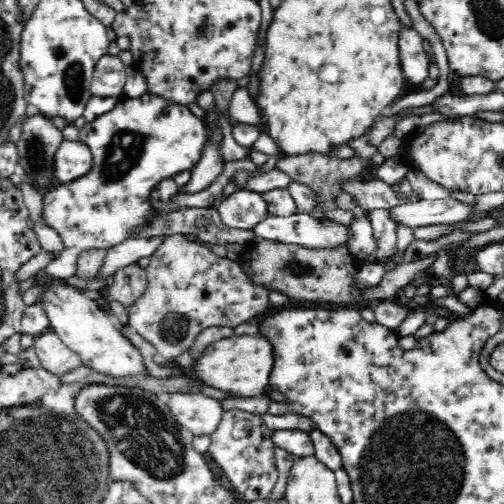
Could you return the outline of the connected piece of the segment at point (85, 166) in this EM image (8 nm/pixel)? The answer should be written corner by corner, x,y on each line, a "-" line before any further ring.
65,140
60,142
52,158
52,177
57,183
70,182
90,170
91,154
86,143

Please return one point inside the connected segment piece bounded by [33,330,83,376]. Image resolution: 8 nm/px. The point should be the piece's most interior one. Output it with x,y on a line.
55,357

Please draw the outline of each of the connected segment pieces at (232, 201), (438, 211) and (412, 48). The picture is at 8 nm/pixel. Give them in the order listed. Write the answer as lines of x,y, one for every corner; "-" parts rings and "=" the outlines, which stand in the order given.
236,190
216,206
219,217
226,226
247,230
269,214
260,193
=
450,197
443,200
416,200
398,204
388,210
388,217
408,228
460,222
470,216
473,206
=
403,25
399,42
401,68
407,83
415,89
429,78
428,56
422,47
423,41
416,29

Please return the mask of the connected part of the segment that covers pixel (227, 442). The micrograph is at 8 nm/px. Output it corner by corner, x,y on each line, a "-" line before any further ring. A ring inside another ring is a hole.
232,408
222,413
216,430
209,434
208,454
230,480
233,492
238,492
244,500
268,500
277,483
279,474
275,463
275,442
271,439
273,431
260,415

